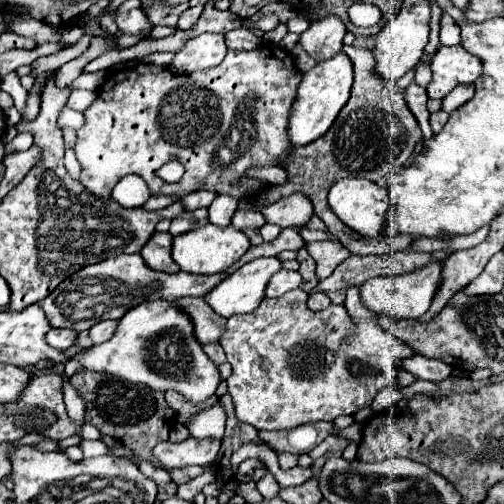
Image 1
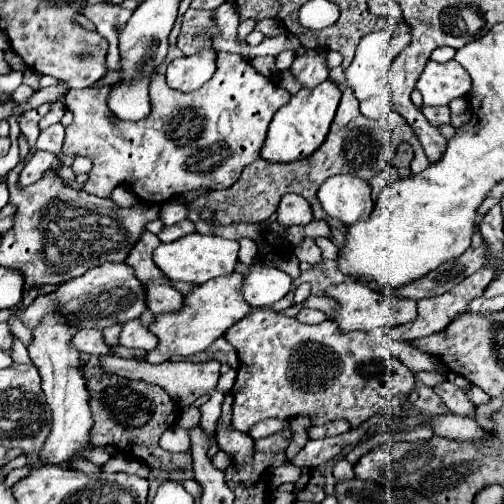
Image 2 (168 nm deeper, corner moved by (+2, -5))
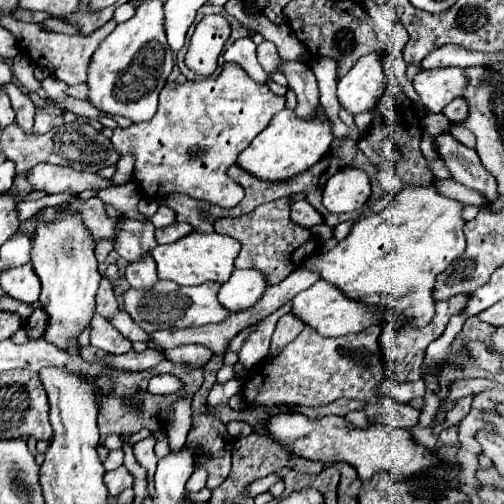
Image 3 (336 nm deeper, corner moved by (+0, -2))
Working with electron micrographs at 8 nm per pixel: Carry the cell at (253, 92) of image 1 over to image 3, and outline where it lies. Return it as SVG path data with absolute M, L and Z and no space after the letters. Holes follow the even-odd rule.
M226 62L222 66L220 76L206 78L198 82L184 82L174 84L168 82L160 92L160 104L158 112L148 122L138 122L128 128L116 128L112 136L114 148L124 156L132 154L136 158L136 180L148 198L160 198L172 192L186 194L194 200L204 200L208 204L216 204L222 208L234 208L242 196L244 190L238 188L238 184L228 178L226 170L232 166L238 158L238 154L250 146L250 142L268 126L272 116L280 110L284 110L286 100L276 96L268 86L256 84L240 66Z

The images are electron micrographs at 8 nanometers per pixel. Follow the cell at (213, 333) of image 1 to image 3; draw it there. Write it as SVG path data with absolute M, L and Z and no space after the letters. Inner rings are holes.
M146 254L142 260L128 264L124 278L128 280L128 284L132 288L152 288L158 282L154 258L150 254Z

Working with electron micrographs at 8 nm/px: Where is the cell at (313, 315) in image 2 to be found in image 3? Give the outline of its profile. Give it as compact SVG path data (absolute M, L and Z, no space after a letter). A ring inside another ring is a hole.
M292 314L282 316L272 334L272 344L270 344L268 356L274 356L274 352L280 352L286 344L290 344L290 340L294 340L298 336L298 332L302 332L302 328L304 328L304 324L296 316L292 316Z

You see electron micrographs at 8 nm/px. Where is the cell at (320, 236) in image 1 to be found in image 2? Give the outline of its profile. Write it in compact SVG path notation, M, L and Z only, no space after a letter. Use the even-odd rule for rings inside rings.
M320 237L315 240L315 243L320 247L324 259L334 260L337 258L339 249L327 238Z

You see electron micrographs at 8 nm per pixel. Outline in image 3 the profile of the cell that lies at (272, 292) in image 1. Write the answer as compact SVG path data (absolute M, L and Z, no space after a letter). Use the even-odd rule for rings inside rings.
M248 268L248 270L234 270L230 280L222 284L218 292L218 302L230 310L230 312L240 312L250 308L260 300L264 290L268 288L266 278L262 272Z

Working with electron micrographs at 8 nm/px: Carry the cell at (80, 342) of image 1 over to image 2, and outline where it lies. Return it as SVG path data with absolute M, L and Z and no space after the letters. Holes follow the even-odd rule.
M108 345L112 350L112 355L121 358L142 358L145 357L146 351L142 349L129 349L118 345Z

